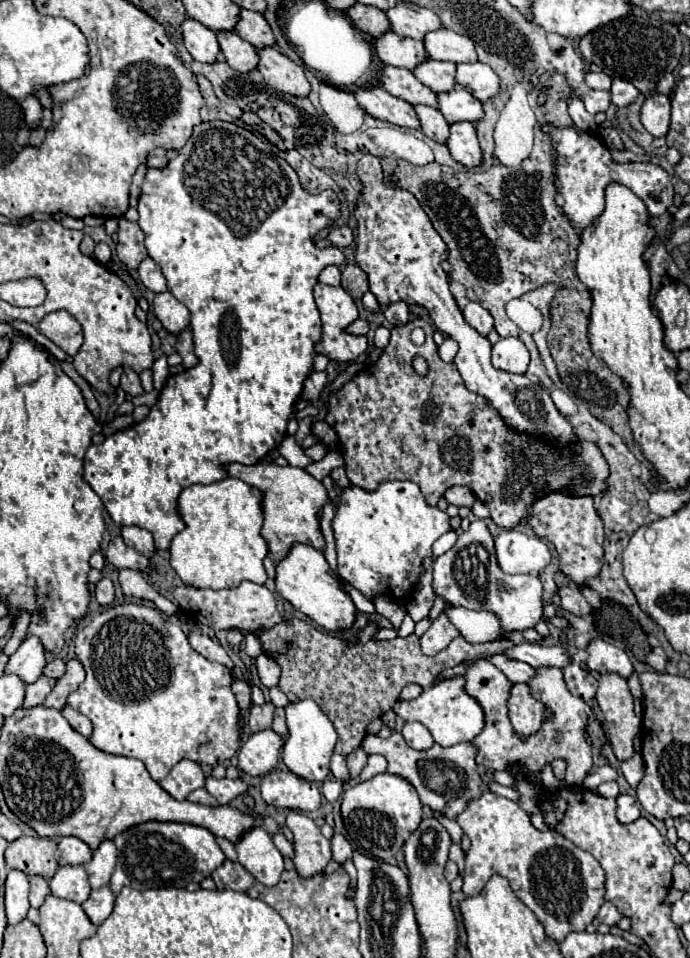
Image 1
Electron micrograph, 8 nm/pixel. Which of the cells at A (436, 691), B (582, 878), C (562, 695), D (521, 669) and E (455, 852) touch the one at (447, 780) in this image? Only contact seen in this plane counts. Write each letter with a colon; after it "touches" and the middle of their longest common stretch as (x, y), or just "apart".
A: touches (451, 746)
B: touches (467, 805)
C: touches (476, 752)
D: apart
E: apart

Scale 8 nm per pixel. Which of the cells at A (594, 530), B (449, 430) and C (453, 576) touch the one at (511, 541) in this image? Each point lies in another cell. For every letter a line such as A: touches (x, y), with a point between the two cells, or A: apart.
A: touches (537, 536)
B: touches (511, 528)
C: touches (501, 568)

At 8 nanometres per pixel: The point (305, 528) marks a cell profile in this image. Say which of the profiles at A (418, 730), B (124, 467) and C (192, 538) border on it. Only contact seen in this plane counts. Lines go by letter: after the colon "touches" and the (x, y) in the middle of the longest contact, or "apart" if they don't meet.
A: apart
B: touches (240, 463)
C: touches (261, 504)

